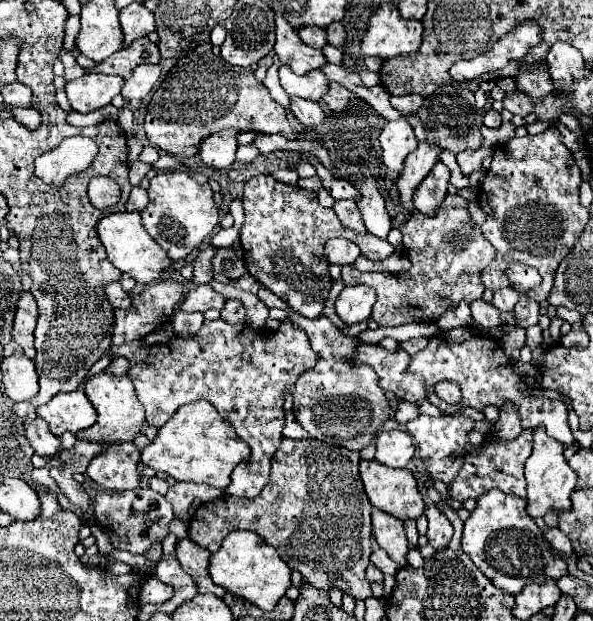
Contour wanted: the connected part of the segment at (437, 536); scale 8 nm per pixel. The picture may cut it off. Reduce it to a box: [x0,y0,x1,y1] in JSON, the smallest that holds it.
[424,505,452,551]

